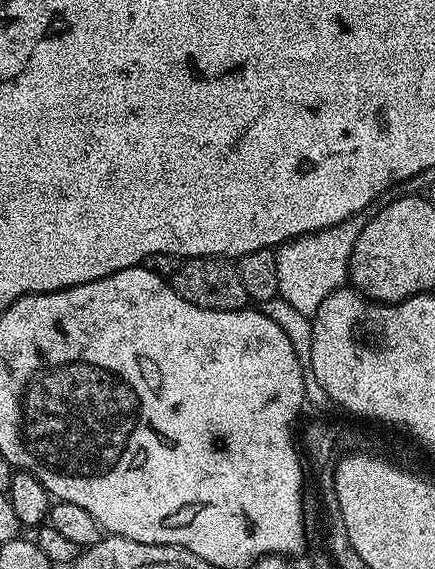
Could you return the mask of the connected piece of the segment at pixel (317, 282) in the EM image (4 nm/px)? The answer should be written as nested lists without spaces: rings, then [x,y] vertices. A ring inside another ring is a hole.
[[[401,181],[387,191],[380,193],[361,213],[349,217],[343,223],[331,228],[320,229],[305,236],[299,236],[293,241],[286,241],[276,250],[276,271],[278,274],[277,294],[285,302],[301,311],[308,317],[317,313],[327,298],[336,289],[342,288],[348,280],[349,261],[355,240],[362,234],[362,229],[370,219],[384,206],[389,206],[395,199],[414,196],[416,182]]]

